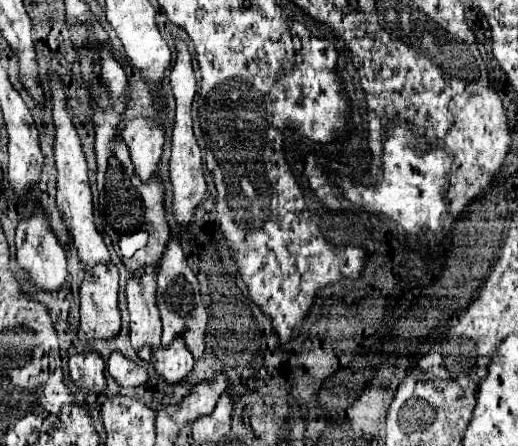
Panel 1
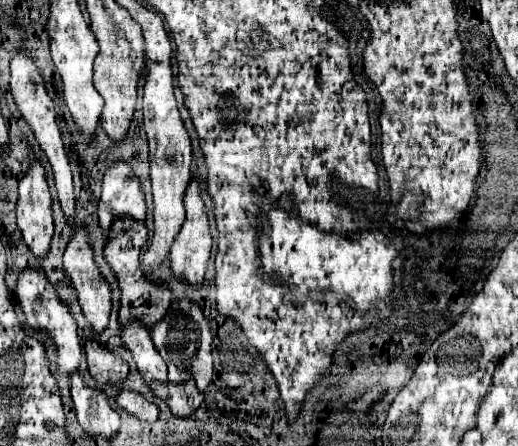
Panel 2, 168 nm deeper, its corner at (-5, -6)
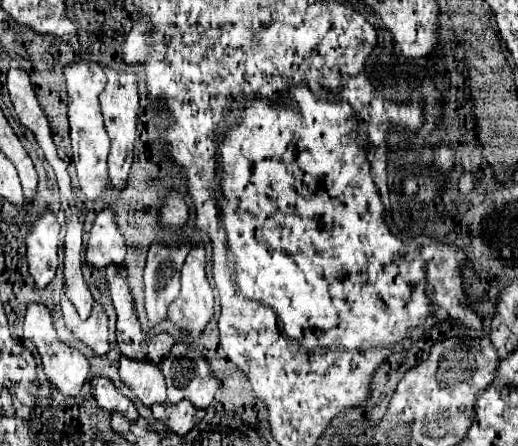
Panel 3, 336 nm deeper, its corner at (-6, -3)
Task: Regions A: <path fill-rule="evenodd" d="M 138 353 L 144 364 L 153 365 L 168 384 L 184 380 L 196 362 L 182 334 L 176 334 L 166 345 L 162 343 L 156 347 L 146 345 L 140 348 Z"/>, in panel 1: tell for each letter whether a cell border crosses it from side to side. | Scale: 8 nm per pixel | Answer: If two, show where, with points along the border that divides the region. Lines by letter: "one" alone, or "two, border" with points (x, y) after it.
A: one

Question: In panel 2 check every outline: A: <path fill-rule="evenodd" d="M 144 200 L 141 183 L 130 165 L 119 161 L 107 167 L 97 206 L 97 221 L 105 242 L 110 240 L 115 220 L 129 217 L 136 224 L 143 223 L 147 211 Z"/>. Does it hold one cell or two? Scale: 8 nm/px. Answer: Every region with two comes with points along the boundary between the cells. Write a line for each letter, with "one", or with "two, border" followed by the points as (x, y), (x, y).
A: one

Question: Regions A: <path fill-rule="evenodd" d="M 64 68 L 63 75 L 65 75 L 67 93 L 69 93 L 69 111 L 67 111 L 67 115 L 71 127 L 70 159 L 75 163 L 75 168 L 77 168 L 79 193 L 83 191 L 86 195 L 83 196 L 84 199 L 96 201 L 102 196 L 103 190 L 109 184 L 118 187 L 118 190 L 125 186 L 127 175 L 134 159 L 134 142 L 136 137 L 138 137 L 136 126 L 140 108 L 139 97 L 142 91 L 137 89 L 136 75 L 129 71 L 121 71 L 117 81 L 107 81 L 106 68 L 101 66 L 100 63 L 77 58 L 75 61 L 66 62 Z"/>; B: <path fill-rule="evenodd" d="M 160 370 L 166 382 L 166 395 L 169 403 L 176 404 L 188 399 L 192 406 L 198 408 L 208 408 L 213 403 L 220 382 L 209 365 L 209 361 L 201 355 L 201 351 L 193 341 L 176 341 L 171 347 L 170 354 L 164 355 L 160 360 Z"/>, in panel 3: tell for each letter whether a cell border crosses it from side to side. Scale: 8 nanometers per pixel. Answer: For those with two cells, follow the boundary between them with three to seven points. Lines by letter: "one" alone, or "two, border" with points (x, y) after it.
A: two, border (107, 81), (100, 93), (99, 105), (104, 129), (109, 140), (107, 155), (109, 183)
B: one

